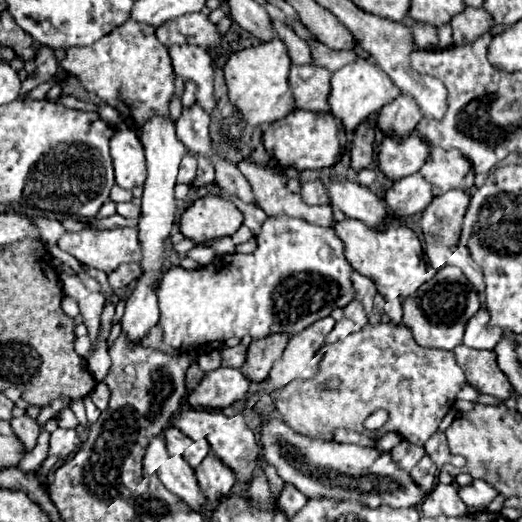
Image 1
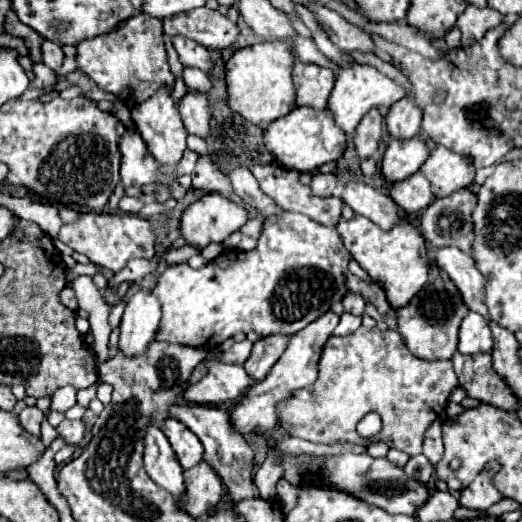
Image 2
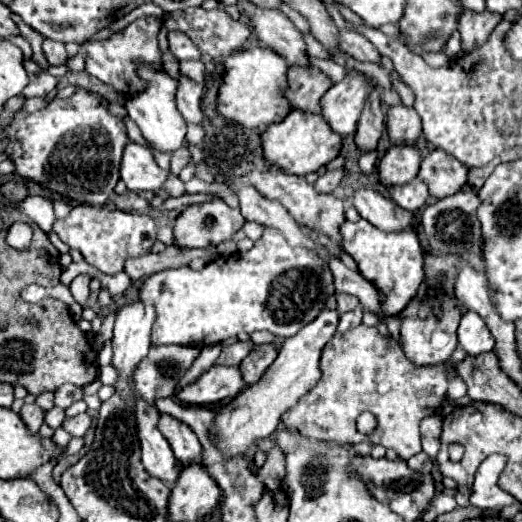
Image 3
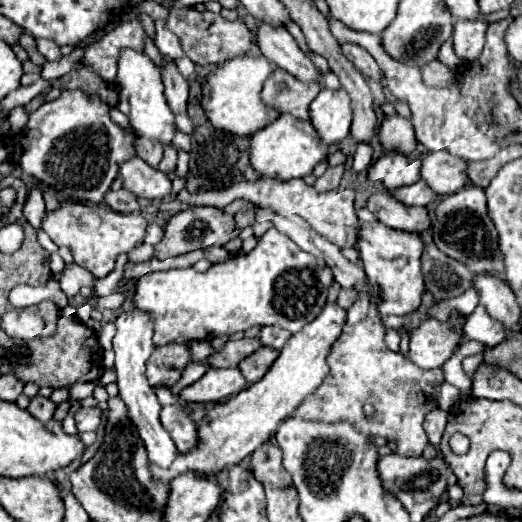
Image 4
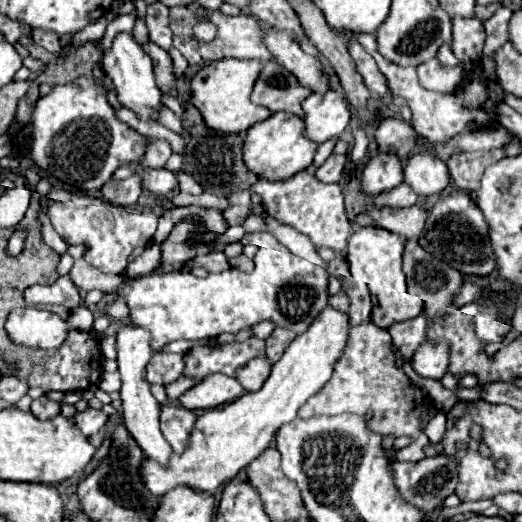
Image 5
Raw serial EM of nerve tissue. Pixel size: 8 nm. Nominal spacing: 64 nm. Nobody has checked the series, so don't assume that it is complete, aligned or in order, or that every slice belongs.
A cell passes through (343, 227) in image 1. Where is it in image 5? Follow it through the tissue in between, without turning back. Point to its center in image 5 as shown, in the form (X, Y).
(375, 255)

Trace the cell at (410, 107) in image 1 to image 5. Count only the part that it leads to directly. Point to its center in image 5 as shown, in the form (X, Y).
(394, 136)

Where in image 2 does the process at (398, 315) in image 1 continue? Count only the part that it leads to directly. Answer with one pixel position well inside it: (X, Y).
(372, 293)

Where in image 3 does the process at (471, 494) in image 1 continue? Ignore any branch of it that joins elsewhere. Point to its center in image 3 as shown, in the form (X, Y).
(487, 495)

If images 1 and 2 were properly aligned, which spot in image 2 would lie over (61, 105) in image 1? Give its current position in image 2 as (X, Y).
(66, 100)

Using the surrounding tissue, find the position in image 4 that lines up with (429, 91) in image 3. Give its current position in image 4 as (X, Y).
(423, 94)

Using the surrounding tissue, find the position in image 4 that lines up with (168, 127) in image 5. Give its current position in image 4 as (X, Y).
(170, 132)

